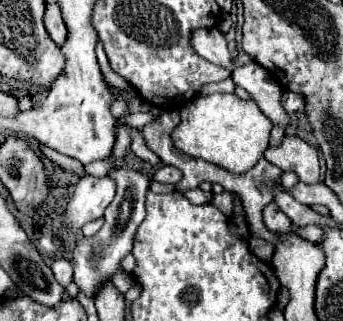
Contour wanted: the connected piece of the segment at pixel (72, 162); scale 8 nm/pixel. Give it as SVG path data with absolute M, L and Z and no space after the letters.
M40 144L40 150L49 160L60 165L66 170L76 173L80 178L88 175L84 171L83 165L78 162L78 160L64 156L42 144Z

